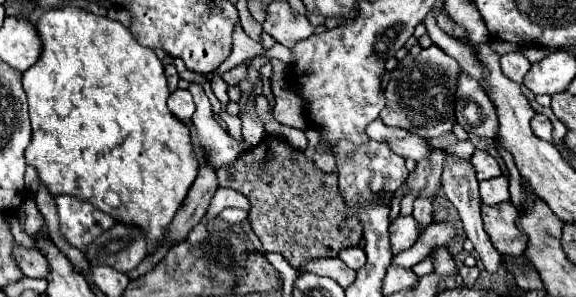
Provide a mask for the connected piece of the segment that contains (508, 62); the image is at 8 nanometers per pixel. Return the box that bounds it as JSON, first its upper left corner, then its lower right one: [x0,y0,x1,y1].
[501,52,531,82]

